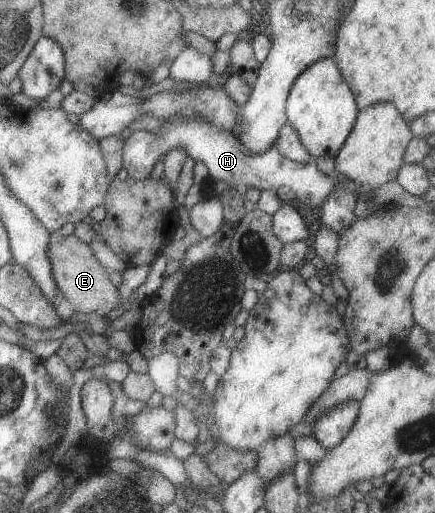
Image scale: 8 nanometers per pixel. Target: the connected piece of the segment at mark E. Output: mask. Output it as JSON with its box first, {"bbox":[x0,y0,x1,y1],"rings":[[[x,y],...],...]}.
{"bbox":[49,234,120,318],"rings":[[[73,234],[67,235],[57,242],[51,242],[49,253],[58,290],[73,305],[74,311],[82,314],[94,312],[106,318],[108,312],[120,304],[119,289],[108,279],[109,270],[98,263],[88,243]]]}

